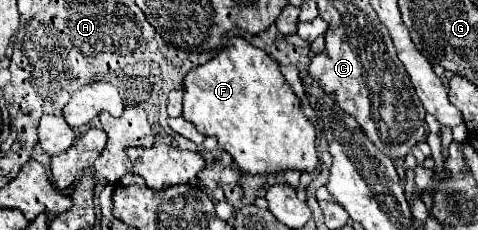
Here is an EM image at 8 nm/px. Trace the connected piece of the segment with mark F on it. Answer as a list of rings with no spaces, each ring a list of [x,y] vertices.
[[[234,36],[216,58],[190,70],[184,78],[184,86],[184,118],[194,122],[200,134],[218,138],[220,148],[232,156],[240,172],[252,176],[276,176],[286,170],[314,172],[318,168],[316,130],[300,112],[300,100],[282,76],[278,62],[274,62],[264,50],[248,44],[240,36]]]

